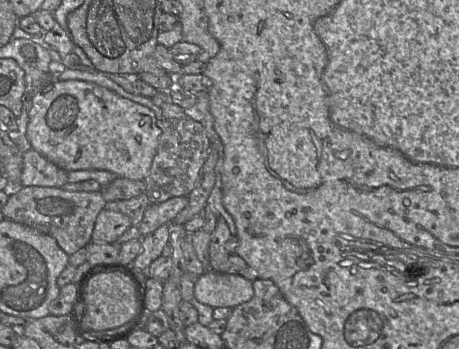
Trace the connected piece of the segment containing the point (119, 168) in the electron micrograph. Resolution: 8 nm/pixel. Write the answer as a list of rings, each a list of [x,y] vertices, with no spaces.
[[[82,80],[53,82],[38,92],[27,125],[31,148],[57,167],[67,172],[105,170],[131,180],[149,175],[160,135],[151,109]]]

